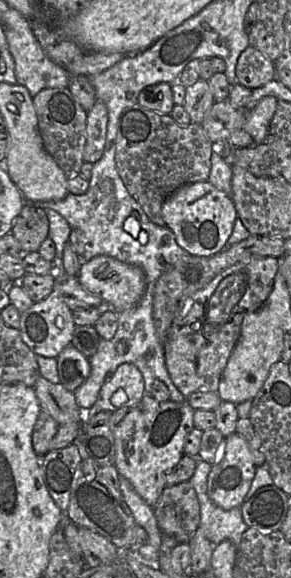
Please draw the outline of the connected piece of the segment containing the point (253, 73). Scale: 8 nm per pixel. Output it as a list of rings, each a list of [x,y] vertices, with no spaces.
[[[249,45],[236,64],[236,82],[250,89],[259,88],[274,78],[275,63]]]

